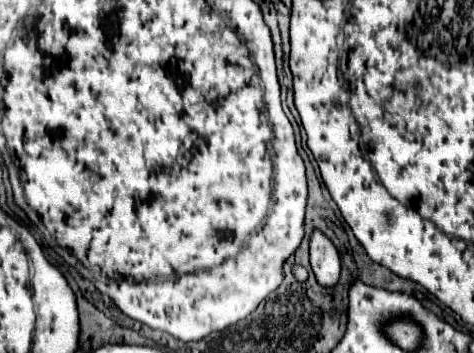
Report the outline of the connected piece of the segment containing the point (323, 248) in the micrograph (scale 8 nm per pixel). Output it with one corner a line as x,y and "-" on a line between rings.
313,232
309,254
311,254
311,268
315,272
317,282
323,288
335,286
341,274
341,260
339,260
339,252
333,246
333,242
325,234

